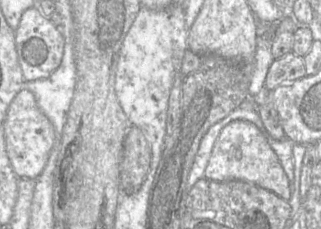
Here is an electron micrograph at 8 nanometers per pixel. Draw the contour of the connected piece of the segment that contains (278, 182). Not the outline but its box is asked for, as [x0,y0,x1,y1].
[205,120,291,201]

